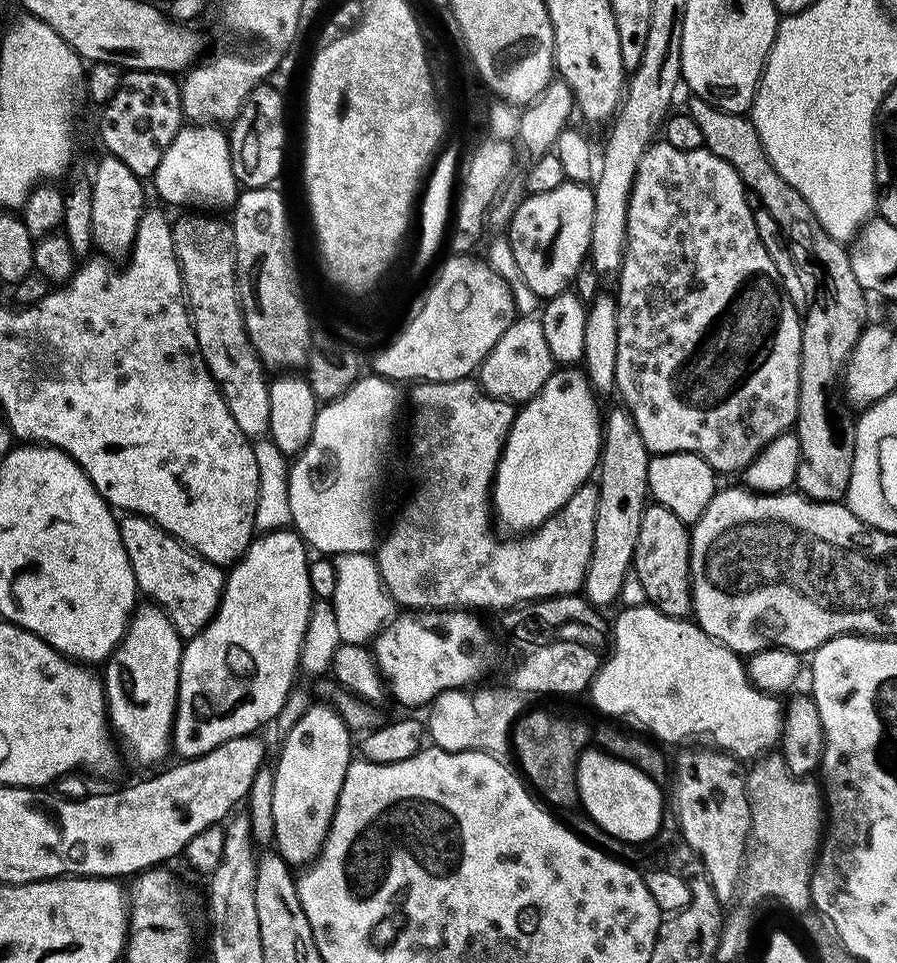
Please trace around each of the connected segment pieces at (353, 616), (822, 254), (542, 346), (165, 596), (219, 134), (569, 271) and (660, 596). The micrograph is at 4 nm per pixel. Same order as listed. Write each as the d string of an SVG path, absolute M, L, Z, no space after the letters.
M369 553L337 555L334 563L338 586L334 586L330 603L334 610L334 618L338 618L338 638L342 644L367 645L375 641L381 628L392 619L394 601L384 589L378 566Z
M699 98L689 101L686 112L702 130L704 147L738 170L738 178L742 178L745 188L758 201L759 207L770 210L770 215L774 217L774 222L778 222L789 245L795 246L795 255L803 258L808 252L816 267L814 295L802 313L800 326L802 350L798 370L798 410L794 425L800 457L794 488L808 500L843 501L848 495L854 466L856 420L851 416L853 413L849 405L843 399L836 400L836 388L838 392L842 373L852 357L854 346L870 320L868 308L864 305L864 287L858 278L854 278L849 249L820 225L806 198L802 198L802 194L798 194L798 190L794 190L794 186L790 186L790 182L786 182L786 178L774 170L751 119L739 112L722 110Z
M520 316L512 321L498 340L497 346L494 346L494 350L480 365L478 382L489 396L514 404L524 404L536 396L555 370L556 363L550 354L539 319L534 316Z
M124 514L119 517L118 523L122 546L126 550L126 558L130 558L130 566L134 570L137 589L143 595L145 592L152 599L149 601L168 615L174 630L180 637L191 638L198 635L212 621L216 607L220 605L226 579L225 569L219 564L203 560L197 552L193 552L191 548L185 548L169 532L162 531L159 526L147 520L145 516Z
M211 122L181 127L180 133L162 154L154 173L157 194L168 204L192 204L188 206L196 210L231 209L236 203L238 185L228 142L225 129Z
M565 182L547 194L528 194L515 205L506 225L506 243L520 276L538 298L569 291L572 279L589 259L590 234L594 230L594 194L588 184Z
M655 502L649 503L642 514L642 522L638 530L638 542L632 555L631 571L638 578L638 582L644 591L644 598L659 612L665 612L667 616L684 618L692 611L692 575L690 574L690 535L689 525L684 524L678 514L670 514L666 506Z

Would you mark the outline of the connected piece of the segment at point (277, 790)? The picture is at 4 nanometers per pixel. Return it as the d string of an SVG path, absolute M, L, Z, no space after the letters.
M319 702L308 708L292 724L292 729L284 736L284 749L274 763L274 848L278 855L290 866L307 866L316 859L332 821L332 815L346 778L346 770L354 759L354 736L336 709Z

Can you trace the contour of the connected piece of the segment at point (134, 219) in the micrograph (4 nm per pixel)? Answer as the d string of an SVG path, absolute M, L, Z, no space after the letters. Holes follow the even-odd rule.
M104 154L90 173L92 181L92 243L101 257L123 261L132 251L132 243L138 234L138 222L146 211L144 188L141 177L136 176L129 166L118 158ZM100 251L100 252L99 252ZM113 256L113 257L112 257ZM116 259L116 260L115 260Z

